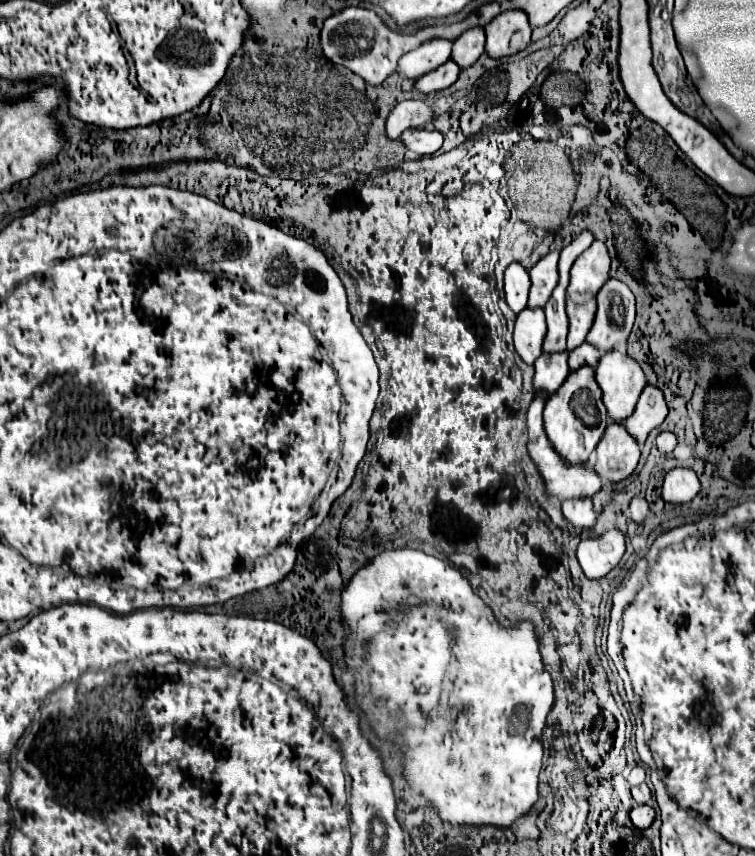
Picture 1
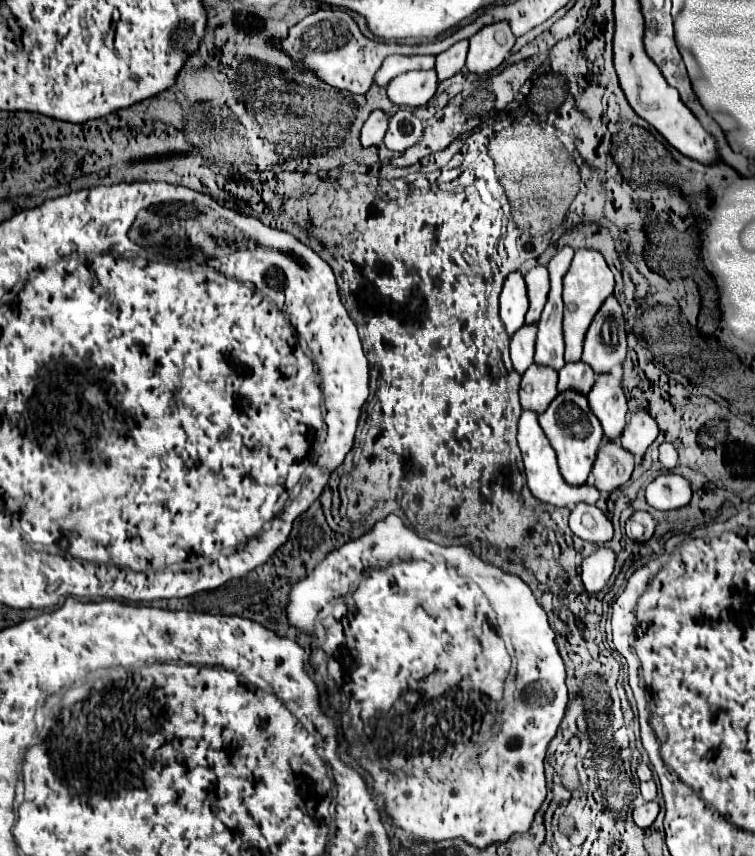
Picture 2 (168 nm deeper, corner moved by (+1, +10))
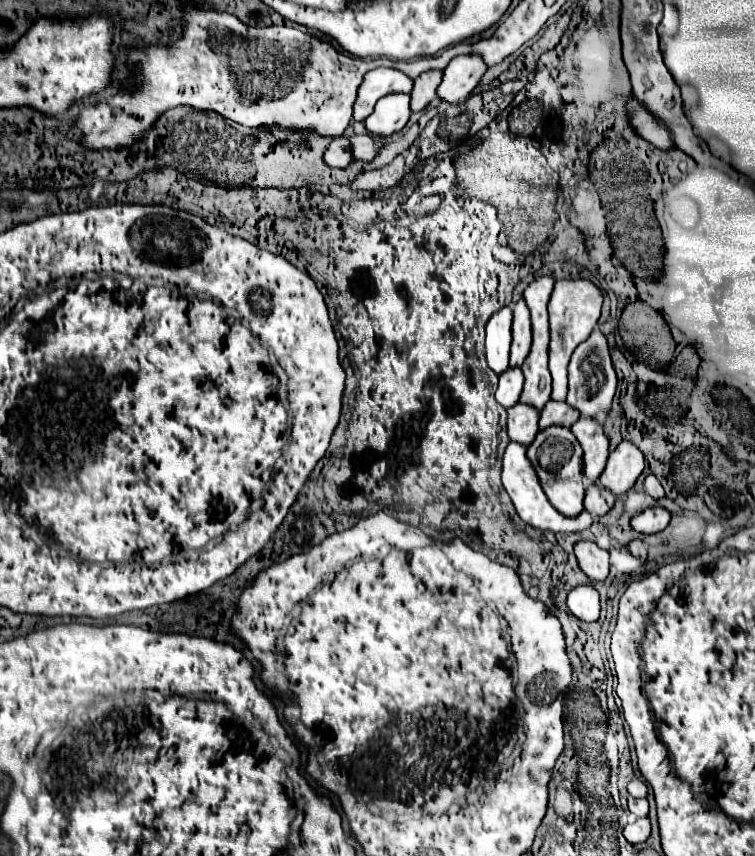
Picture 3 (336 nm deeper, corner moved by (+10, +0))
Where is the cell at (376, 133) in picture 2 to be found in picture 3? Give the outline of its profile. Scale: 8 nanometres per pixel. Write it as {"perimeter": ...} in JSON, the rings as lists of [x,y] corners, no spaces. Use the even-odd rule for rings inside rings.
{"perimeter":[[[340,136],[336,138],[334,142],[330,142],[326,154],[324,154],[324,162],[328,166],[334,166],[334,168],[346,168],[354,162],[354,154],[352,154],[352,148],[350,148],[350,140]]]}

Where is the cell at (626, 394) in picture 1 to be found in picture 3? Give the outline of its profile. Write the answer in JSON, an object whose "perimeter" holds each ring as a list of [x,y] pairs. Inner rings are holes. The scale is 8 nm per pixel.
{"perimeter":[[[578,418],[572,424],[572,432],[584,448],[584,476],[598,480],[608,460],[608,438],[604,426],[594,418]]]}

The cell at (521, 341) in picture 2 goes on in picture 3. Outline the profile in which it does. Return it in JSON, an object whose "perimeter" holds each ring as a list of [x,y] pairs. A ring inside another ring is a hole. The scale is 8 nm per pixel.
{"perimeter":[[[518,366],[508,368],[506,372],[502,372],[500,374],[500,384],[498,384],[498,390],[496,390],[496,400],[504,408],[514,406],[514,402],[518,402],[518,398],[520,398],[522,382],[524,382],[524,376],[522,376],[522,370]]]}

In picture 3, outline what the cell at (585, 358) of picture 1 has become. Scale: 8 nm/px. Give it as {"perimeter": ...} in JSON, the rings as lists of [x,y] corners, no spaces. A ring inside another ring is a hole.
{"perimeter":[[[550,400],[546,402],[546,406],[542,408],[542,414],[540,414],[540,428],[546,428],[550,424],[566,424],[566,426],[572,426],[574,420],[578,420],[580,412],[570,406],[568,402],[556,402],[556,400]]]}

